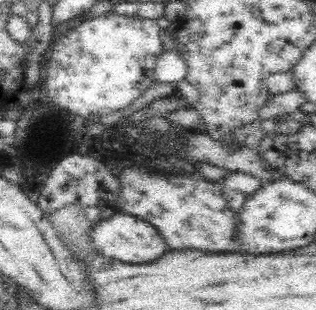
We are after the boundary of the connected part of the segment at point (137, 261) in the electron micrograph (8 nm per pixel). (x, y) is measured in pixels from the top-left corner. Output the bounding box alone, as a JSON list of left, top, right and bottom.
[90,212,166,266]

